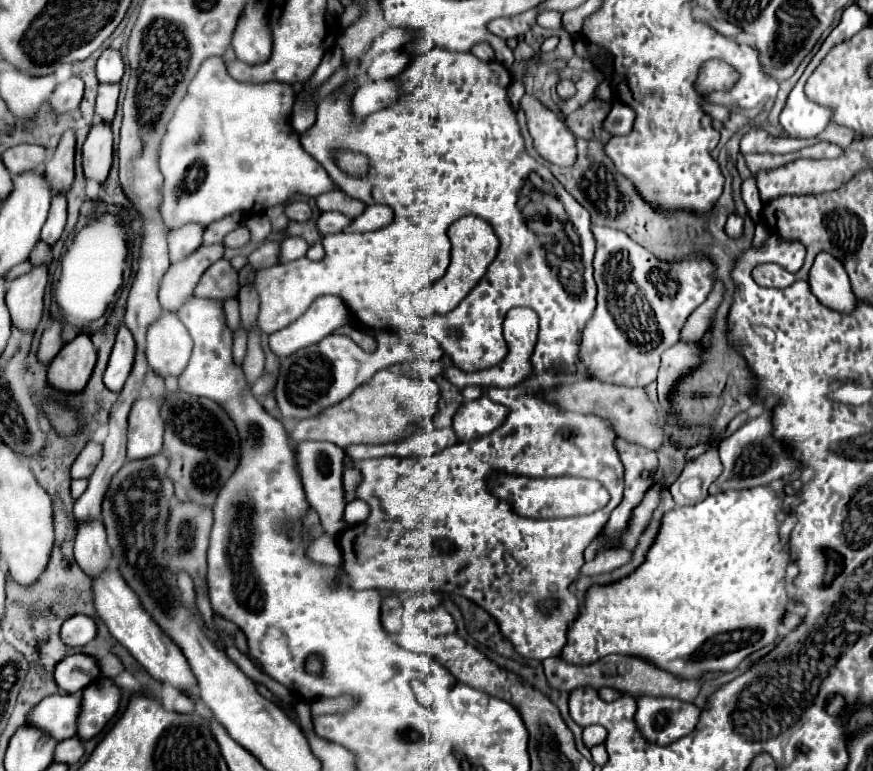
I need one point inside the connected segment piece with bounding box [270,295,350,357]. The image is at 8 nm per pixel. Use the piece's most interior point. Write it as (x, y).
(326, 315)

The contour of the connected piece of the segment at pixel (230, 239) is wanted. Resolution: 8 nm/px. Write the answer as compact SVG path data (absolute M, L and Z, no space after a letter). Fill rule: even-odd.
M238 227L224 237L224 247L238 249L238 247L244 247L248 241L250 241L250 231L246 227Z

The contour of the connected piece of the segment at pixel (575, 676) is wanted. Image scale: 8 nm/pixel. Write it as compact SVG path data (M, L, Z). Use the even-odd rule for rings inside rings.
M622 655L602 657L598 663L592 663L586 667L570 665L570 663L562 661L559 656L550 657L544 661L544 675L546 675L548 687L552 687L556 691L566 691L566 693L572 693L574 689L580 689L580 687L592 687L596 691L602 687L612 687L618 693L634 697L634 699L650 695L650 697L676 697L680 701L692 701L700 691L696 681L674 679L674 675L660 671L654 665L642 663L642 659L630 659L630 657L622 657Z

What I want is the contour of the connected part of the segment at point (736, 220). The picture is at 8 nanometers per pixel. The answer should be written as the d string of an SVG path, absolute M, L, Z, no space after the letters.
M730 213L728 221L726 221L726 233L732 237L738 237L742 233L742 225L744 225L742 217L738 213Z

